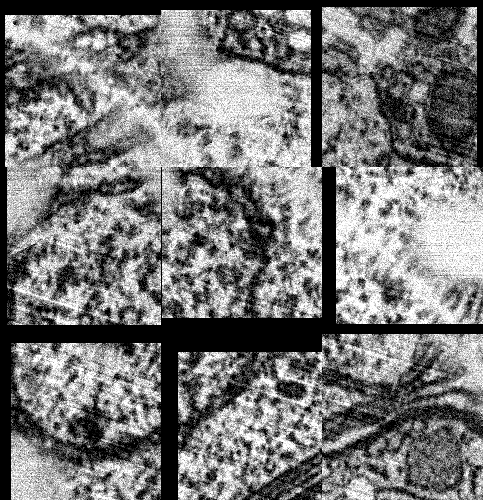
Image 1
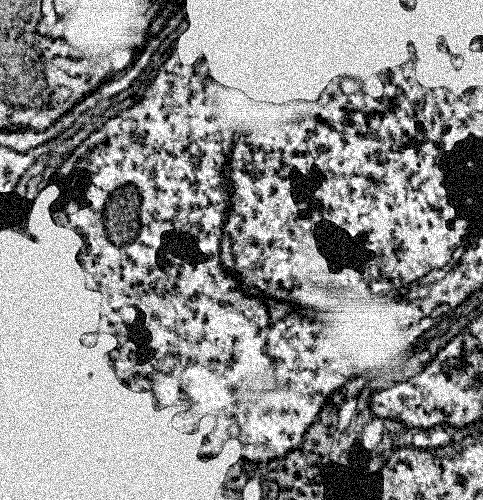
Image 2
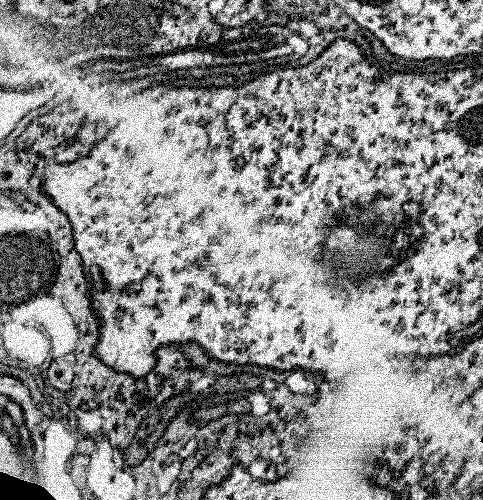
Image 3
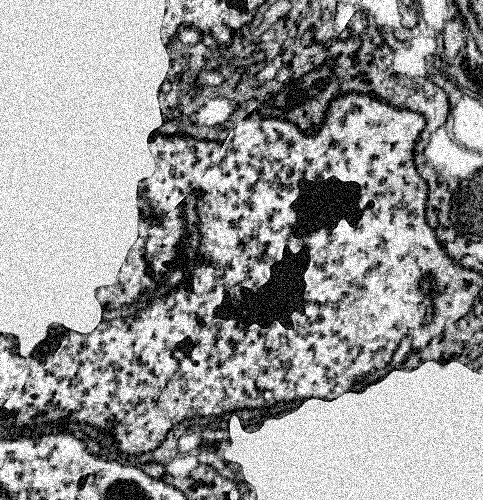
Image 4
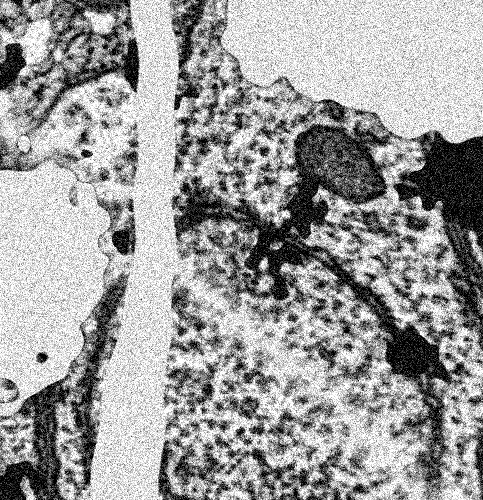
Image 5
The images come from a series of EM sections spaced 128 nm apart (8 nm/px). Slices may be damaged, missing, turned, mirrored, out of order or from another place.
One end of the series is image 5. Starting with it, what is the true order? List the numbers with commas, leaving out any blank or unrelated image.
5, 2, 1, 4, 3

